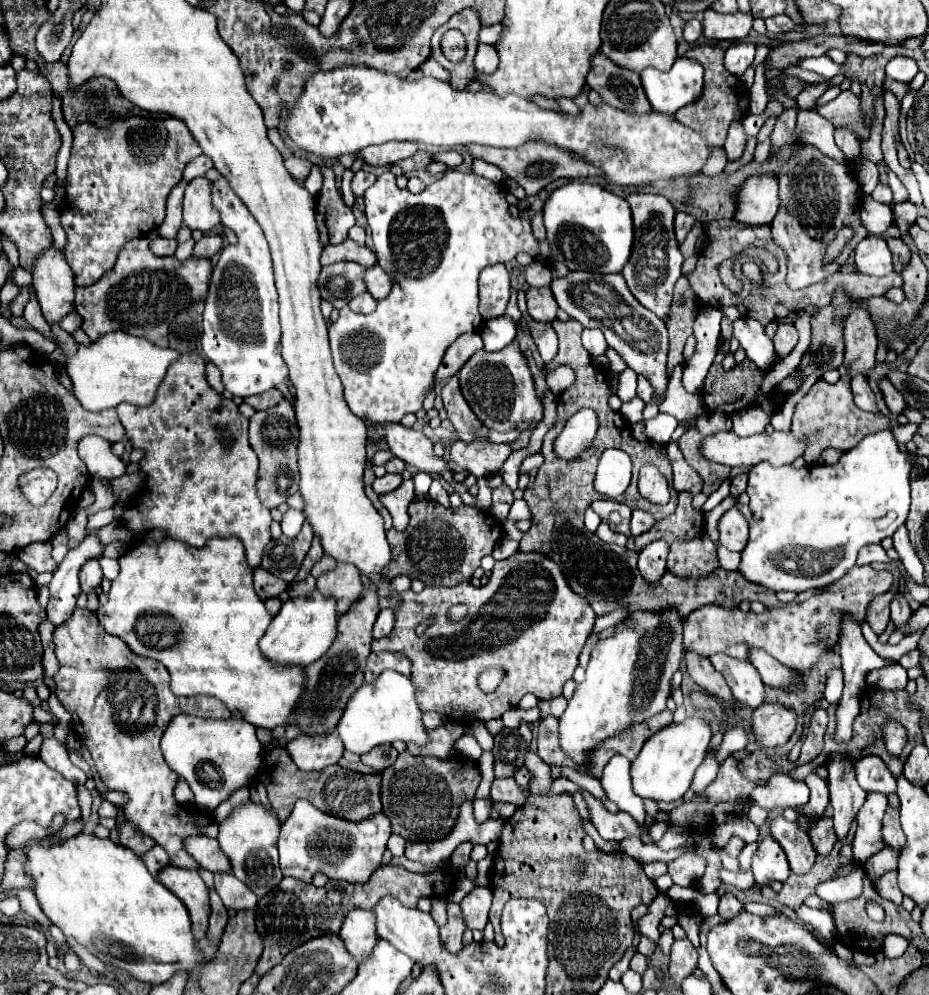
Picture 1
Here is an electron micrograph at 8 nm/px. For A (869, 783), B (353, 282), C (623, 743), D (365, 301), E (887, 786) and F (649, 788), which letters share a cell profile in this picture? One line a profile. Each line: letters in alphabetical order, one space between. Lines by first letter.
A E
B
C
D
F

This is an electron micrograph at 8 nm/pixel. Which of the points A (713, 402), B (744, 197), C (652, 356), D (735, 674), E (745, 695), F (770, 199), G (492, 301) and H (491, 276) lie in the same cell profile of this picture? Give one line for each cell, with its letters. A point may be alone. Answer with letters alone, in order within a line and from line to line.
A
B F
C
D E
G H

